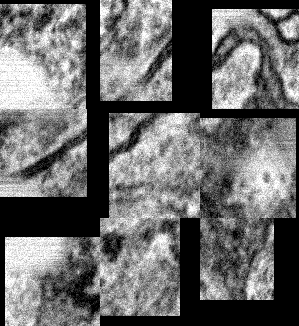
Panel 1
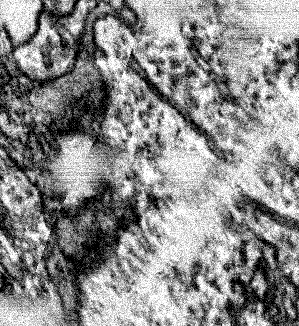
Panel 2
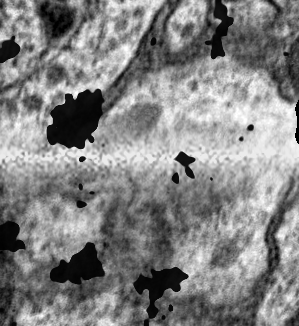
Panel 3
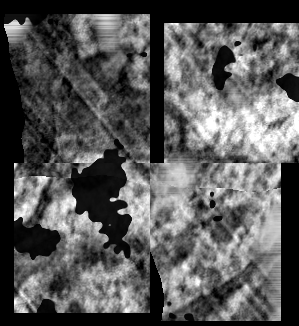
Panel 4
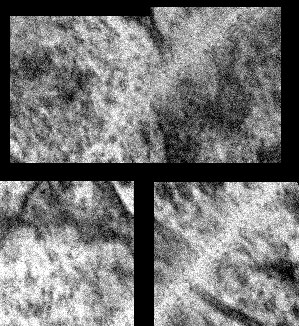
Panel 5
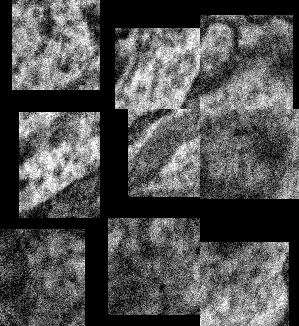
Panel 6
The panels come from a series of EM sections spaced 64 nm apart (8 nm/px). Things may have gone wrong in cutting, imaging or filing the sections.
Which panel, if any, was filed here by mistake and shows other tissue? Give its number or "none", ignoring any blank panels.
none

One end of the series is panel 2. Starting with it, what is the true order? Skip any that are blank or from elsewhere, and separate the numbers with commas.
2, 1, 5, 3, 6, 4

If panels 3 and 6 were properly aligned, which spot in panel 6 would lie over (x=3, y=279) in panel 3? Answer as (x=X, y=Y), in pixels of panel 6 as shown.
(x=20, y=319)

